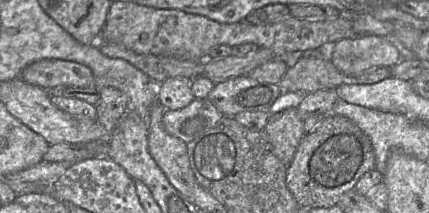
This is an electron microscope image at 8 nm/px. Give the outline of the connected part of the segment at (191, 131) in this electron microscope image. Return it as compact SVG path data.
M195 98L182 109L165 110L162 123L169 134L189 143L203 131L213 128L223 116L207 98Z

